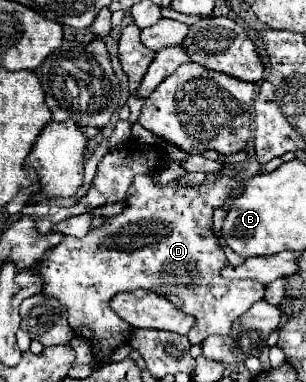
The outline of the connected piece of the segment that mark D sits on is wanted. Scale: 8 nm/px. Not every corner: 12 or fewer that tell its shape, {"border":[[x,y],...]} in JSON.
{"border":[[136,176],[126,210],[32,268],[106,364],[144,288],[228,334],[264,284],[224,280],[212,212],[234,180]]}

